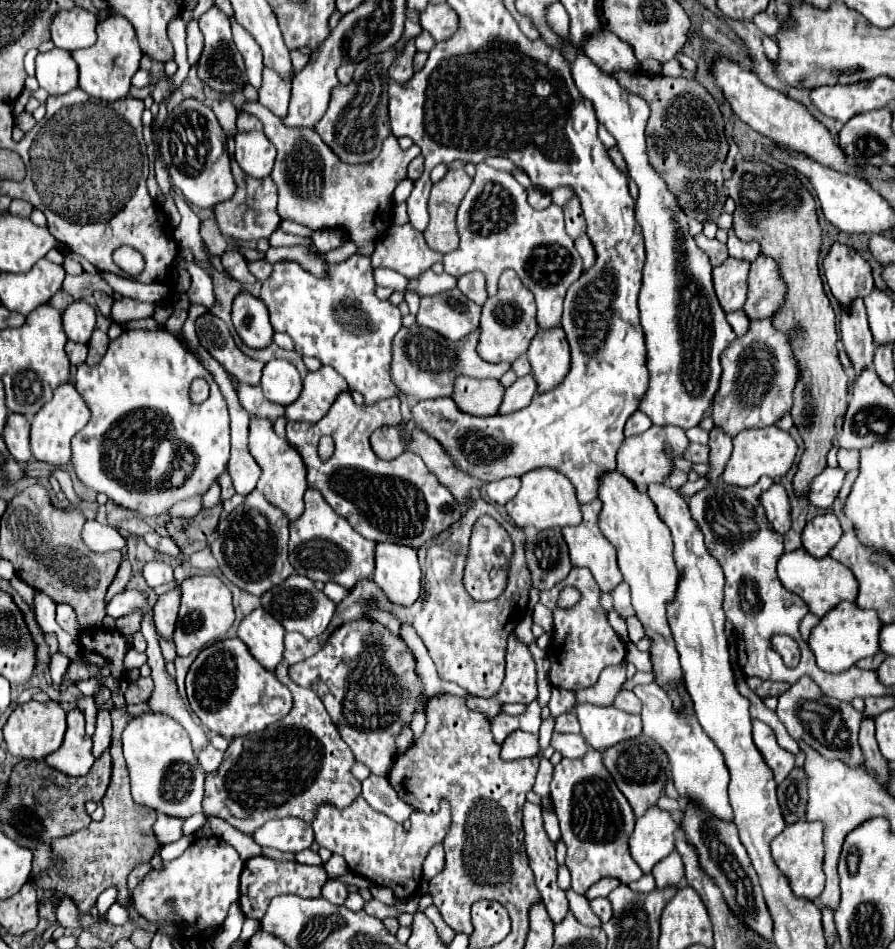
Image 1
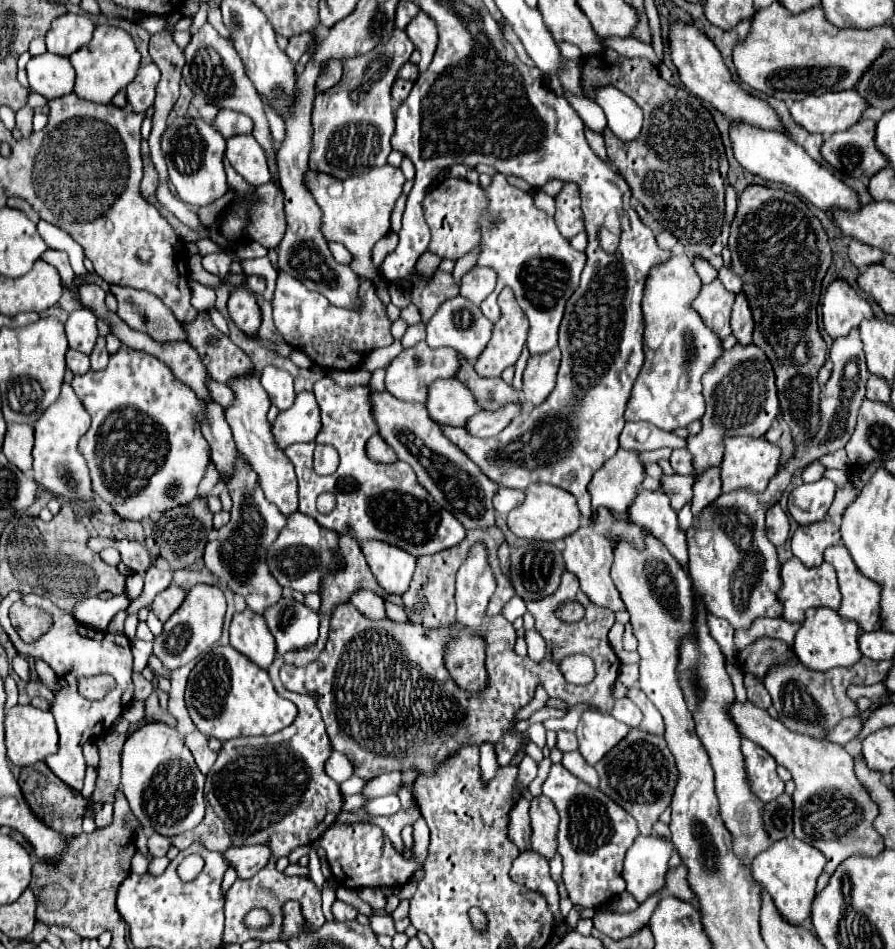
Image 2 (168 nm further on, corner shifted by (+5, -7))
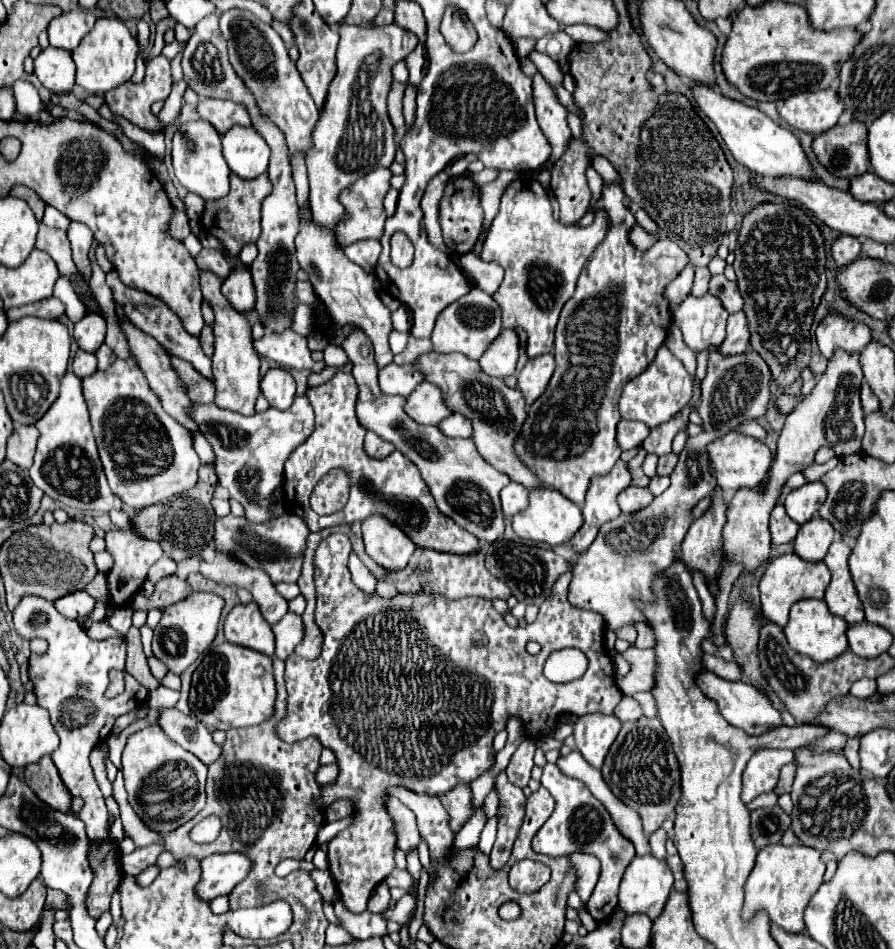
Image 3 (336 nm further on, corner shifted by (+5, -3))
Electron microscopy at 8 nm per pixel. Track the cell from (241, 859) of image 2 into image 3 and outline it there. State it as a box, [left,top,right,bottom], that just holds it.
[197,853,253,899]

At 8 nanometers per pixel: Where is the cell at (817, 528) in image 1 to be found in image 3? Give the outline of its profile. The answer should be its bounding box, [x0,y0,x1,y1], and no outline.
[795,517,833,561]

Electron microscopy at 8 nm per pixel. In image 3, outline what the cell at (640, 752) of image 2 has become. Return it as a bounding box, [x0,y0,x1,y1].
[601,717,681,835]

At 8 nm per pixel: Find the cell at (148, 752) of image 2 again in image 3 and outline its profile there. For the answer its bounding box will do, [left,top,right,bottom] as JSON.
[123,725,207,835]

